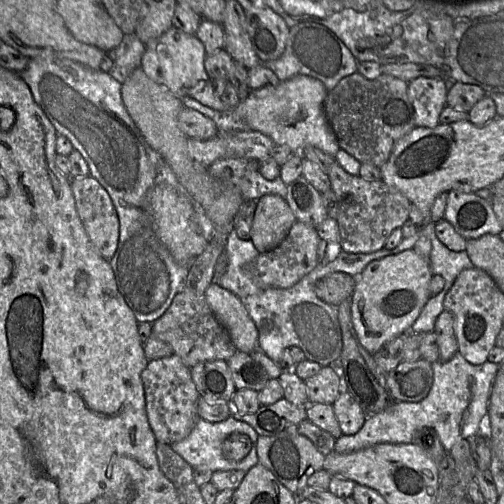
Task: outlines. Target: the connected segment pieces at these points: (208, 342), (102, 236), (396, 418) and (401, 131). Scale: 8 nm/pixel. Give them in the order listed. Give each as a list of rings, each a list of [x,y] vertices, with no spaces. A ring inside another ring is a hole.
[[[186,286],[175,295],[165,313],[153,322],[152,333],[169,344],[189,368],[207,361],[227,361],[237,351],[228,332],[214,316],[205,295],[199,295]]]
[[[93,177],[71,178],[76,210],[89,240],[110,261],[119,241],[119,219],[105,188]]]
[[[457,352],[449,361],[441,362],[438,360],[438,361],[431,363],[431,367],[432,367],[432,371],[433,371],[433,382],[432,382],[432,386],[431,386],[431,389],[430,389],[428,395],[423,400],[421,400],[420,402],[405,402],[405,401],[392,402],[384,411],[367,417],[363,426],[357,433],[355,433],[353,435],[342,434],[339,438],[337,438],[335,440],[333,451],[335,451],[337,453],[350,453],[353,451],[357,451],[357,450],[366,448],[368,446],[372,446],[375,444],[381,444],[381,443],[409,444],[409,443],[412,443],[414,433],[424,427],[432,428],[437,432],[443,447],[448,452],[450,452],[453,445],[456,444],[458,441],[460,441],[462,439],[468,440],[469,438],[476,438],[475,436],[482,432],[484,426],[485,426],[485,428],[487,428],[487,417],[488,417],[487,413],[488,413],[489,397],[490,397],[493,382],[495,380],[495,377],[496,377],[498,369],[499,369],[499,365],[496,363],[490,362],[490,361],[486,361],[480,365],[474,365],[474,364],[469,363],[463,356],[461,356],[461,354],[459,354]]]
[[[355,72],[343,78],[328,91],[323,108],[340,149],[349,153],[360,163],[370,163],[377,168],[388,161],[396,142],[416,128],[413,106],[408,98],[408,83],[390,75],[381,75],[377,79],[368,80]]]

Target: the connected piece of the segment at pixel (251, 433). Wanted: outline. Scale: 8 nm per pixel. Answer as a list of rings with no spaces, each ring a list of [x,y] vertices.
[[[233,415],[221,422],[209,422],[199,418],[183,440],[170,446],[192,468],[211,472],[231,470],[234,461],[224,457],[222,443],[232,433],[246,434],[251,445],[256,445],[259,437],[250,425],[237,420]]]

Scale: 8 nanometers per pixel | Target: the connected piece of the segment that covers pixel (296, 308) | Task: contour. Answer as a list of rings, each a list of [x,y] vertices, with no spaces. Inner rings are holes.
[[[233,229],[227,236],[225,252],[227,268],[215,282],[238,296],[246,307],[258,331],[258,349],[250,355],[264,367],[270,379],[278,379],[282,374],[284,369],[279,365],[280,356],[285,348],[291,346],[299,347],[307,360],[322,367],[330,366],[333,370],[342,367],[340,355],[343,342],[337,309],[318,298],[314,286],[318,280],[333,272],[345,272],[357,278],[371,256],[361,256],[341,249],[336,258],[330,260],[328,245],[321,240],[318,246],[318,265],[292,287],[280,289],[264,288],[254,281],[251,263],[259,251],[250,239],[241,239]]]

